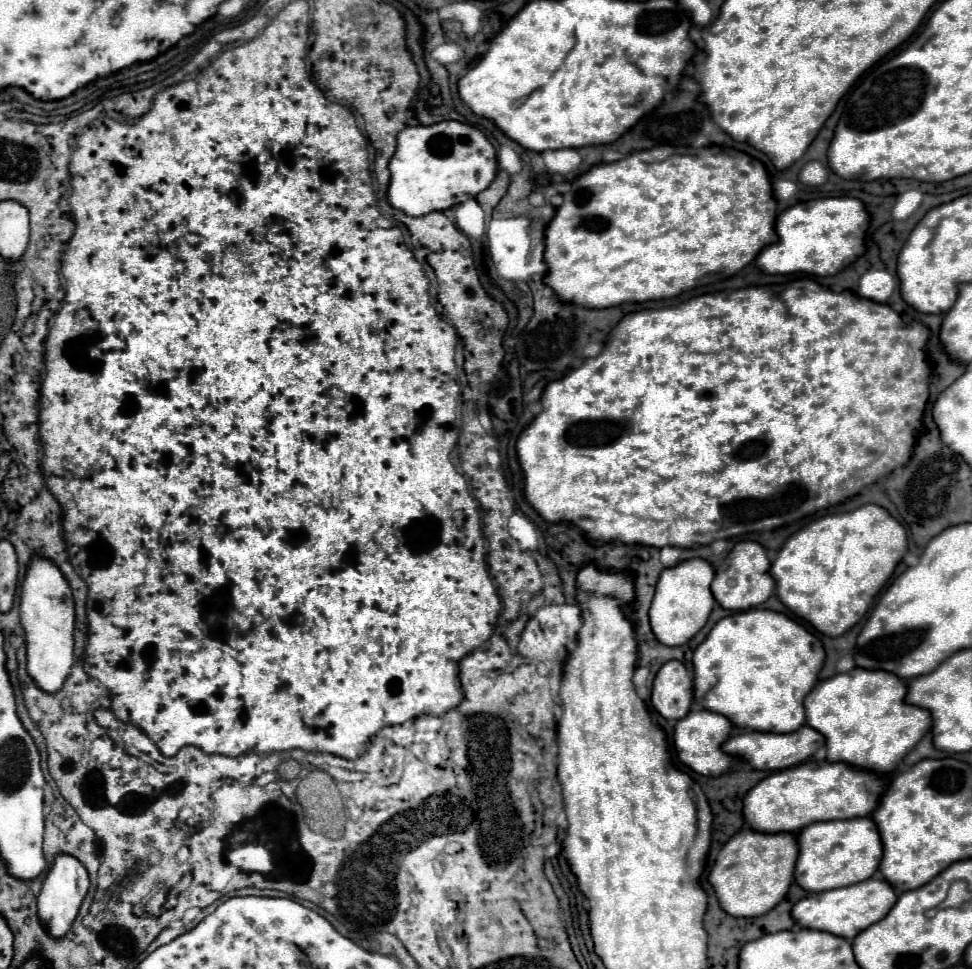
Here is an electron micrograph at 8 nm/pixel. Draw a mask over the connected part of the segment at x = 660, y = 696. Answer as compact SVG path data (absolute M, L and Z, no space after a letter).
M670 660L658 670L650 702L654 710L666 720L680 720L690 712L692 678L682 662Z

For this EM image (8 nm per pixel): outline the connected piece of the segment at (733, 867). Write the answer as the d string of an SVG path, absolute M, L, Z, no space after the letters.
M742 828L720 850L708 882L714 886L720 908L734 918L754 918L772 910L788 892L798 844L794 834L760 834L752 828Z

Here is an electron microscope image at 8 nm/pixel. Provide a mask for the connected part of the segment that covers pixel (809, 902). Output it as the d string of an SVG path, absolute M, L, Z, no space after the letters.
M868 878L864 882L846 886L846 888L836 888L830 892L820 892L820 894L810 894L802 900L798 900L792 908L792 918L800 928L808 930L824 930L830 934L836 934L840 938L856 938L860 930L868 928L872 922L878 922L888 914L888 910L894 906L896 894L892 886L888 886L886 880L874 880Z

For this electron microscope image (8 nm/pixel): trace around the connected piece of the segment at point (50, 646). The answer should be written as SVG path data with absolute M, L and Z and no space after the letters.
M34 556L22 584L20 622L26 632L26 670L46 694L56 694L74 662L74 600L72 590L54 562Z

